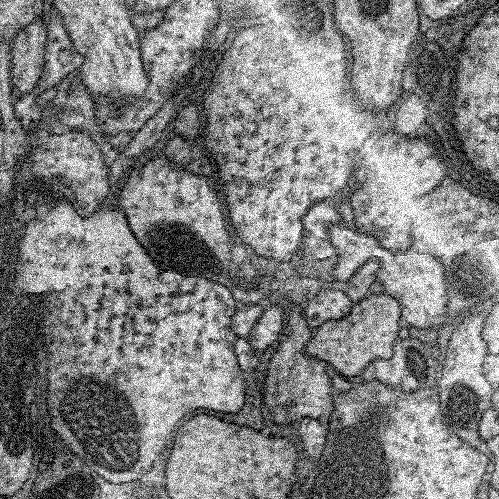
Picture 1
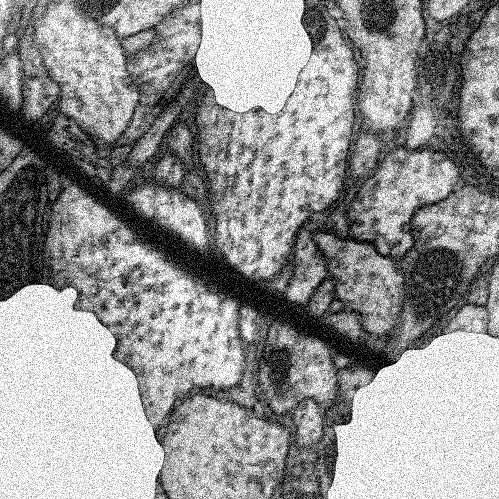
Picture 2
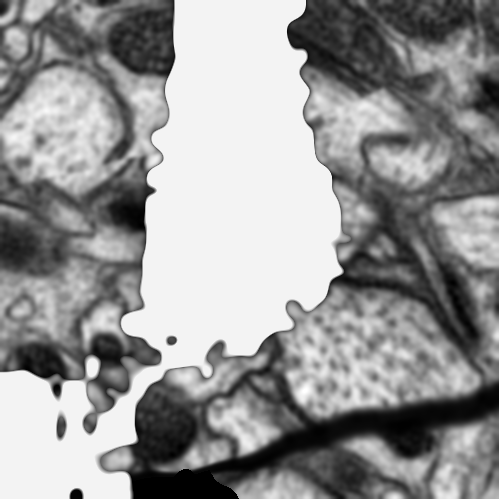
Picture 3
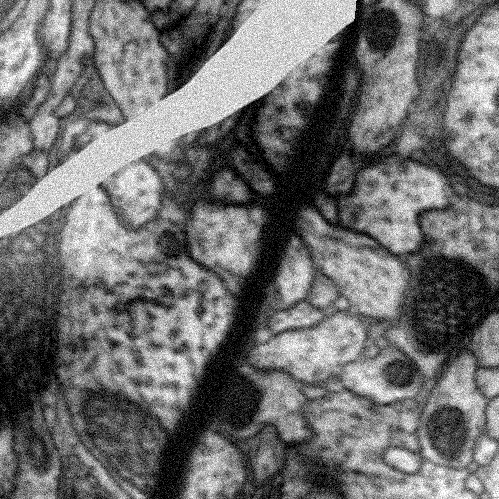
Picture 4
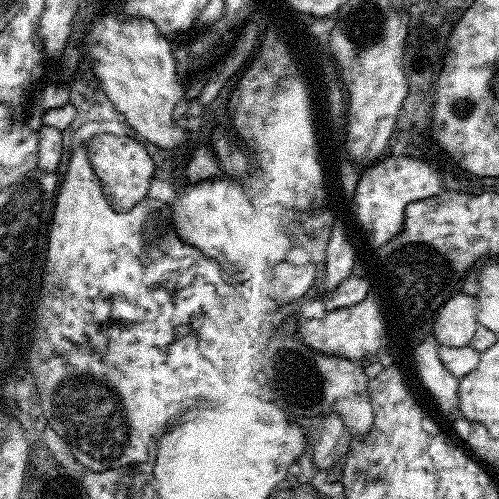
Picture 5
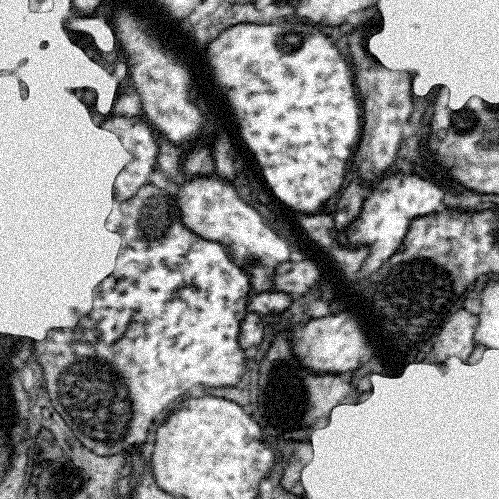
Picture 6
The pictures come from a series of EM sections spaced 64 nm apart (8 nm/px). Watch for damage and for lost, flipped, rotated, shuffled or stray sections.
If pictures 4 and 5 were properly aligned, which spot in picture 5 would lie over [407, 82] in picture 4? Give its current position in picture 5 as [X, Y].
[397, 71]

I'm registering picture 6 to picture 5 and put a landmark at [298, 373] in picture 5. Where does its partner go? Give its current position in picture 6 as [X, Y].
[284, 385]

